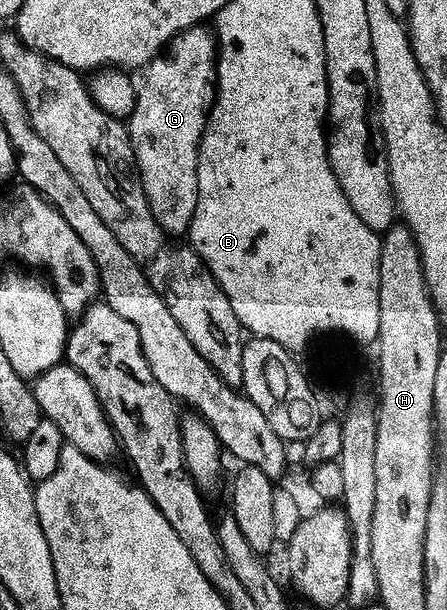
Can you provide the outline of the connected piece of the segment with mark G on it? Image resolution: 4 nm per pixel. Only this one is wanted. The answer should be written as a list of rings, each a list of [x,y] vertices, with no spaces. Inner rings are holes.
[[[200,25],[181,33],[167,44],[159,58],[146,68],[142,83],[136,92],[135,109],[128,122],[131,144],[135,153],[140,179],[147,200],[158,224],[168,236],[183,236],[190,230],[199,197],[198,161],[202,155],[203,138],[211,109],[217,98],[219,68],[217,66],[217,40],[206,26]]]

